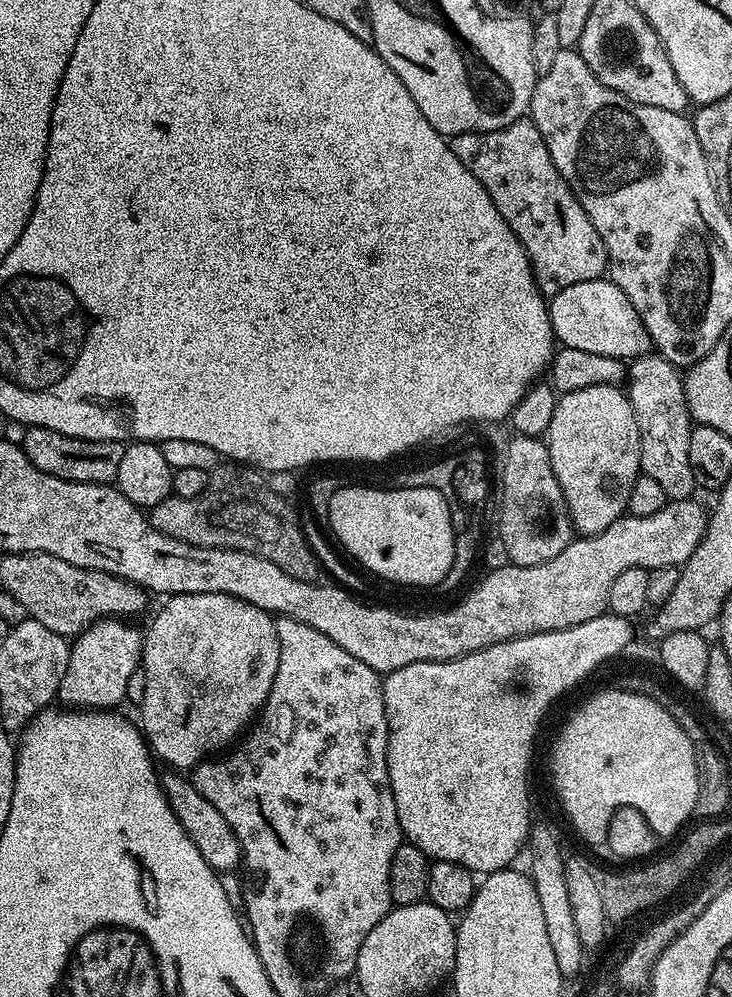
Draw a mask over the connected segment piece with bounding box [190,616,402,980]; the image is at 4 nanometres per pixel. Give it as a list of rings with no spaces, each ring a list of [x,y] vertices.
[[[293,616],[279,617],[276,620],[276,633],[280,647],[278,674],[274,674],[274,686],[270,690],[268,701],[264,703],[258,719],[247,733],[248,741],[241,748],[233,747],[227,754],[200,761],[195,768],[191,769],[190,779],[198,794],[202,794],[202,798],[206,798],[206,802],[210,802],[210,806],[218,809],[222,818],[230,822],[236,837],[240,839],[243,855],[247,859],[249,856],[250,859],[257,860],[264,867],[264,885],[261,886],[260,892],[253,894],[252,901],[248,904],[248,916],[246,912],[246,920],[250,925],[250,936],[256,945],[256,952],[260,956],[272,956],[270,952],[274,952],[276,956],[278,952],[282,962],[290,964],[290,968],[294,970],[294,978],[306,980],[305,968],[321,968],[328,976],[353,971],[363,939],[394,907],[388,879],[390,864],[394,862],[394,850],[398,850],[402,842],[402,833],[396,813],[392,783],[388,777],[388,715],[384,709],[384,685],[381,673],[366,666],[366,662],[354,658],[354,654],[346,654],[346,650],[342,650],[338,642],[314,630],[314,626],[306,626],[298,622]]]

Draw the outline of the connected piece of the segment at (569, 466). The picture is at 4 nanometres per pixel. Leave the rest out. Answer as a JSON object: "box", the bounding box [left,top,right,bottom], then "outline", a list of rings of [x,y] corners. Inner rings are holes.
{"box":[546,384,642,536],"outline":[[[599,384],[586,386],[586,390],[563,393],[554,406],[554,418],[550,418],[546,443],[550,454],[550,466],[556,475],[555,487],[560,488],[561,494],[564,495],[564,504],[568,507],[567,519],[575,531],[577,528],[580,536],[598,534],[628,512],[630,490],[642,472],[640,431],[632,401],[619,387]]]}

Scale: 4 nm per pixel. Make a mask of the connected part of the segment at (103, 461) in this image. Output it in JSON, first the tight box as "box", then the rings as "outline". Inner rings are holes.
{"box":[22,427,125,485],"outline":[[[29,427],[22,439],[26,458],[39,472],[54,478],[73,480],[79,484],[115,485],[118,465],[122,463],[125,445],[118,440],[83,440],[77,436],[58,434],[58,430]]]}

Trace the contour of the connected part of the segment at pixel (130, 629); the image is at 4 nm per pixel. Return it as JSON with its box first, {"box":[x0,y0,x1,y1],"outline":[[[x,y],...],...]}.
{"box":[60,618,144,710],"outline":[[[105,618],[96,621],[84,629],[79,636],[71,641],[68,653],[68,675],[64,677],[60,687],[60,696],[65,705],[76,710],[112,710],[116,704],[125,703],[126,682],[130,682],[130,674],[141,667],[144,655],[144,636],[135,628],[135,623],[124,618]]]}

